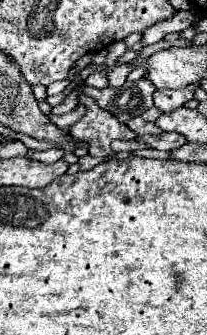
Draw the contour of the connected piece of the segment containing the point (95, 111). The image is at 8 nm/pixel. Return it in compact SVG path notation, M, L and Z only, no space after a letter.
M81 97L83 105L87 107L85 115L71 125L69 133L75 139L83 139L89 143L89 153L95 157L111 155L111 141L113 139L135 139L137 135L123 123L119 123L111 113L103 111L91 97Z

